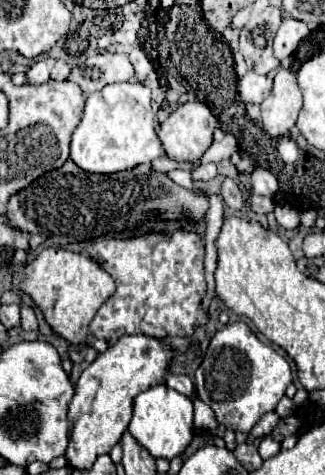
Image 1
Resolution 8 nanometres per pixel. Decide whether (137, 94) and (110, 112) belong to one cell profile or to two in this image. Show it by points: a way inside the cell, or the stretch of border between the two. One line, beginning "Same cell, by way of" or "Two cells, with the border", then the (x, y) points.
Same cell, by way of (131, 91)

